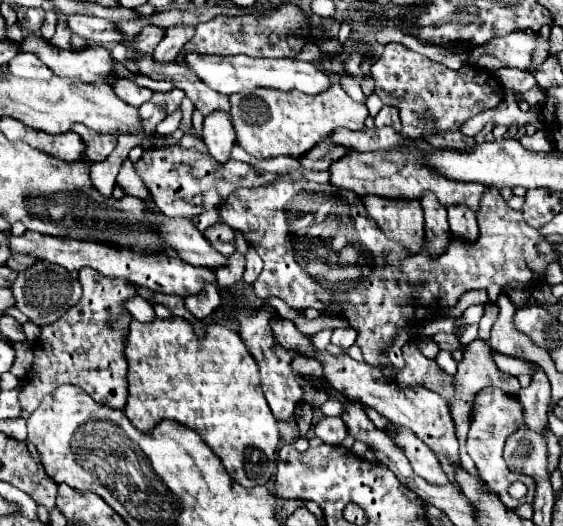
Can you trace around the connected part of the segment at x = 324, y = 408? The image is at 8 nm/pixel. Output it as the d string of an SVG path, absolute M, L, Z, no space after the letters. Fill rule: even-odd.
M327 399L327 401L319 407L319 411L321 411L323 415L341 415L343 405L341 405L337 399Z

